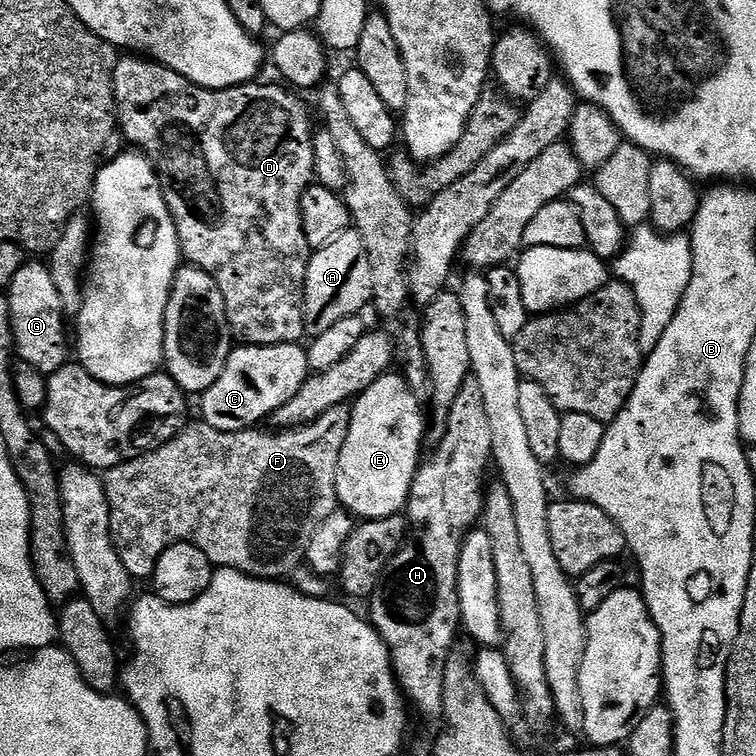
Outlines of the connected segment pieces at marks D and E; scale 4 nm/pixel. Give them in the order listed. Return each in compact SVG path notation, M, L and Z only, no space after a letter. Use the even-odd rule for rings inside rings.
M124 54L117 59L116 69L112 75L114 98L116 99L116 123L119 131L129 140L133 149L147 156L160 179L160 189L166 198L166 206L172 215L176 233L180 239L180 250L183 259L193 268L206 270L214 282L218 282L218 290L222 290L222 298L226 302L226 318L228 330L241 345L250 344L294 344L305 339L304 330L304 283L306 270L312 260L314 249L306 242L306 230L302 226L300 199L302 194L314 183L314 150L312 138L314 125L304 109L304 104L287 87L276 84L260 84L249 82L233 88L203 88L187 80L182 74L170 70L155 60L141 58L136 54Z
M385 374L378 377L373 384L370 385L359 396L355 397L354 403L351 405L352 417L350 418L350 430L346 434L346 442L342 446L342 454L338 458L338 474L336 475L336 499L339 507L343 511L351 512L353 517L359 518L361 521L380 520L390 518L391 516L399 516L405 511L408 503L408 495L410 494L410 486L416 477L416 469L422 463L422 455L420 456L420 447L424 444L424 420L426 424L426 416L420 413L420 400L417 393L408 385L408 381L403 375Z

